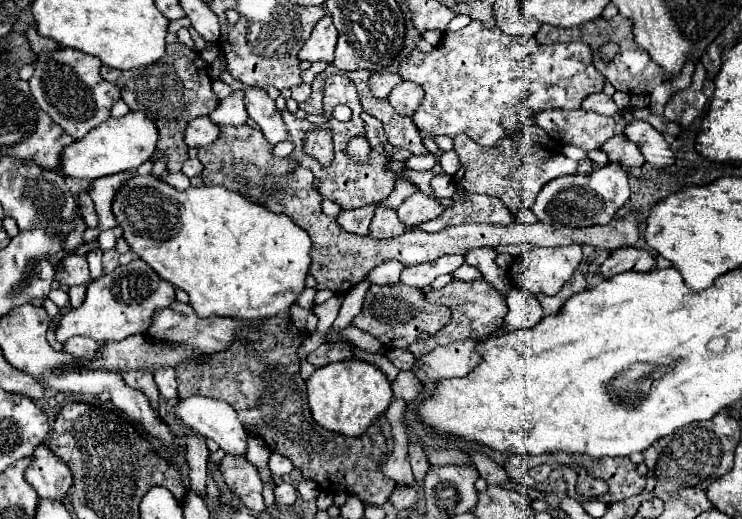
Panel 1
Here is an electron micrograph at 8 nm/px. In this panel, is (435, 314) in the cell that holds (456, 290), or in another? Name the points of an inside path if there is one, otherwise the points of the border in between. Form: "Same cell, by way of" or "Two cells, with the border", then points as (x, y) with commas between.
Two cells, with the border (425, 293), (426, 300), (429, 300), (431, 303), (443, 304), (451, 310), (449, 324), (443, 330), (430, 335)

